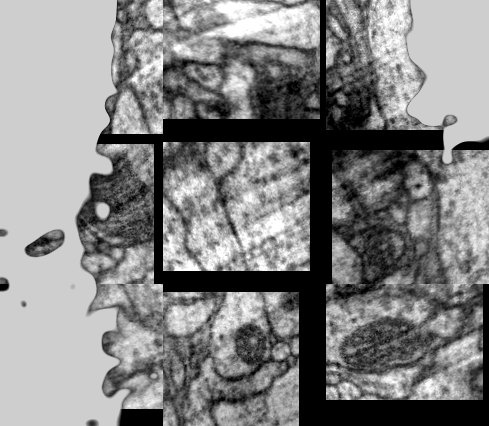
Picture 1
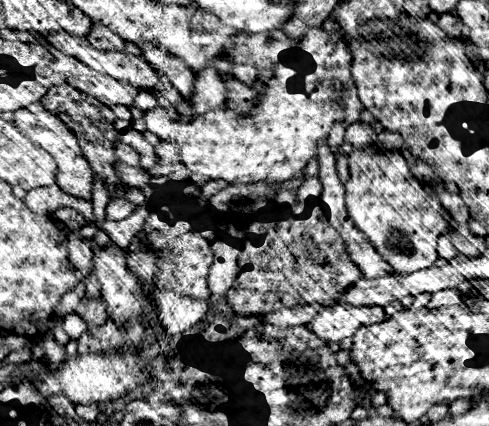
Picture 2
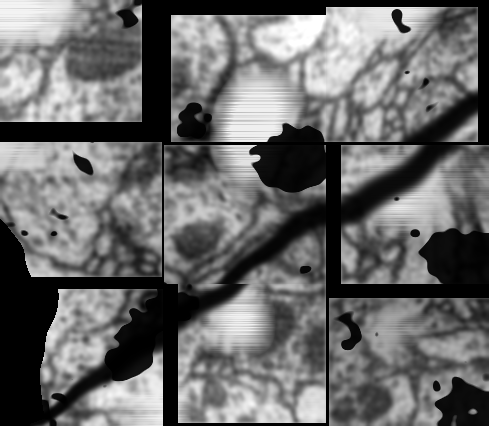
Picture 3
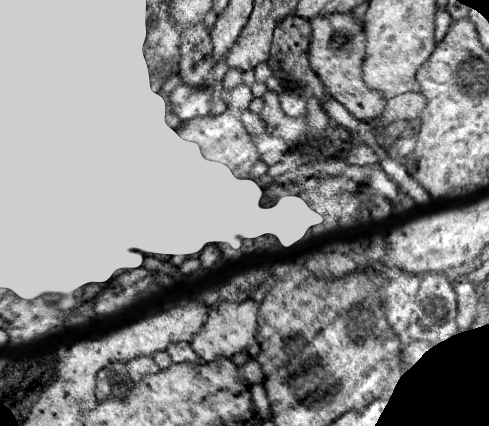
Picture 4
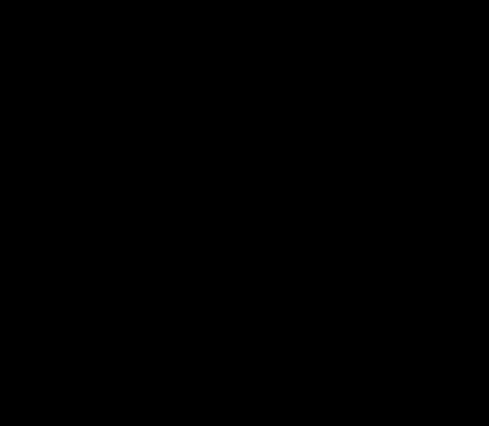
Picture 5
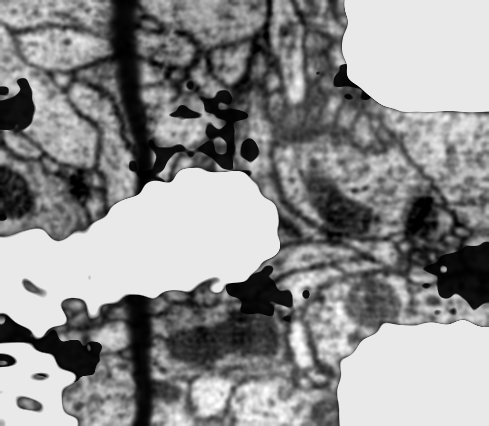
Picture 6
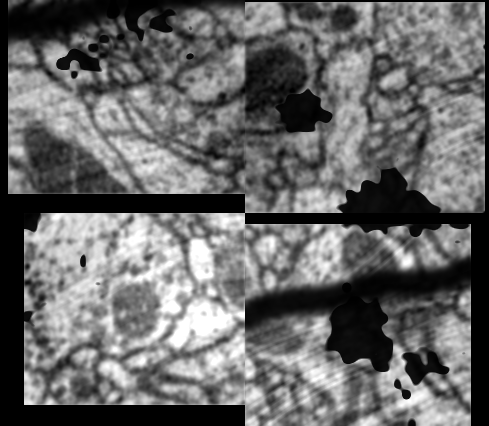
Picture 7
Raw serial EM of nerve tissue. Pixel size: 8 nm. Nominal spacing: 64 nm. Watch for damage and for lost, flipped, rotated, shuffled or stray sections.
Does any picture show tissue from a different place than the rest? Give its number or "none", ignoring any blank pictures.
1

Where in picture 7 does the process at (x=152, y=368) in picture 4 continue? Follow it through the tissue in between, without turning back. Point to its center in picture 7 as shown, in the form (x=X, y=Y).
(x=86, y=355)

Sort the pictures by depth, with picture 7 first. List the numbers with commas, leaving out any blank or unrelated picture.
7, 6, 3, 2, 4

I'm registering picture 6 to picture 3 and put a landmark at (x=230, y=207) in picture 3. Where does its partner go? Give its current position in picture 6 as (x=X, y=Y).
(x=314, y=182)

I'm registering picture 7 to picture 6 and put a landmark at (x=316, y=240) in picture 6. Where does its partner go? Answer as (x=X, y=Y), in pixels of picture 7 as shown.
(x=185, y=387)

